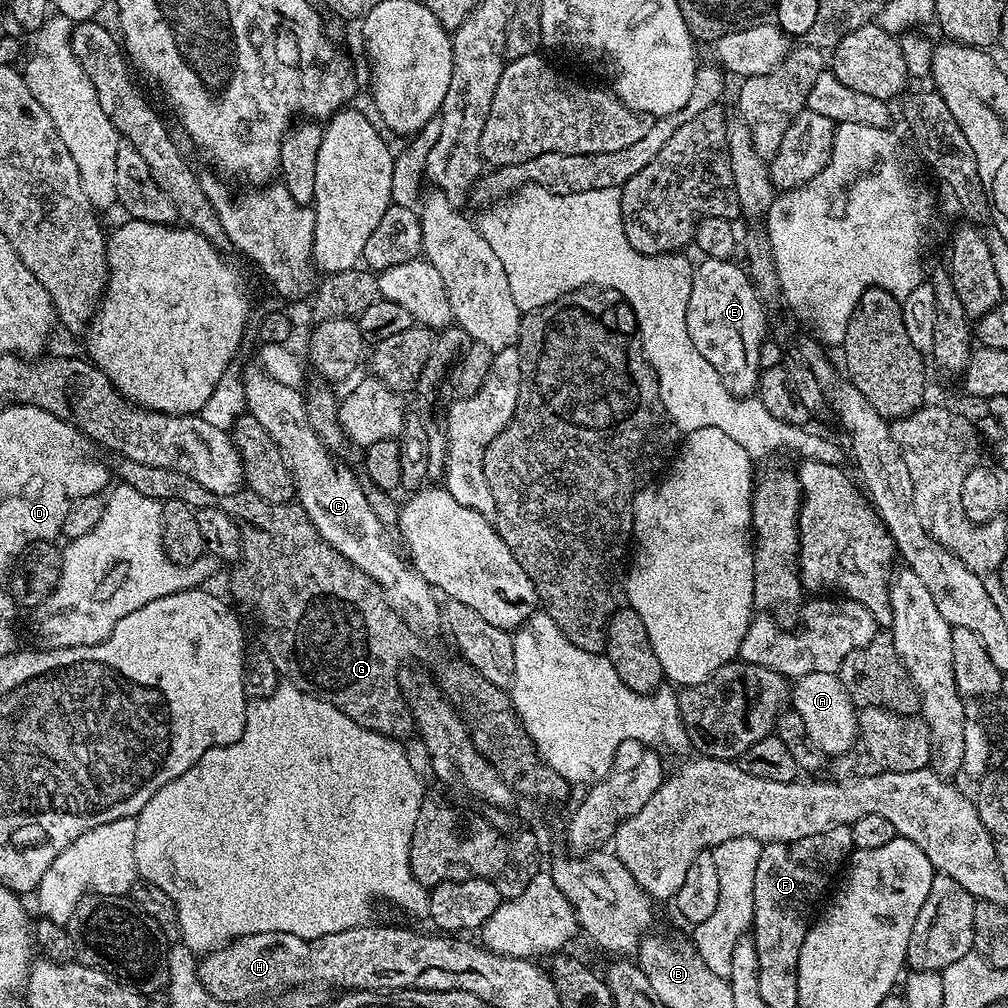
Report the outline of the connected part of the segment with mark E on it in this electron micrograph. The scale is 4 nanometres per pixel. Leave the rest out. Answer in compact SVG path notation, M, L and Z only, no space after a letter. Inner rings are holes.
M701 259L695 265L690 286L690 302L686 302L686 326L690 330L690 342L718 370L718 378L722 378L722 386L735 396L751 397L760 383L762 367L760 351L770 328L770 320L764 317L766 305L758 298L747 272L739 263L732 260Z

